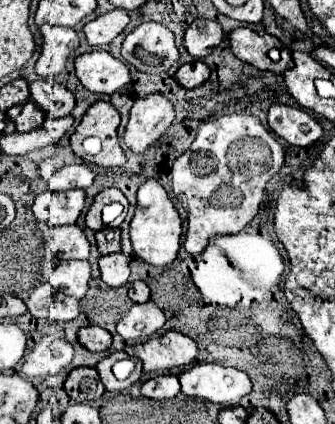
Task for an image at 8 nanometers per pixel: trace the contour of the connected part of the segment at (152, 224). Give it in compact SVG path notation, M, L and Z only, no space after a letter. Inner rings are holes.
M149 178L145 184L141 184L141 188L137 192L137 208L135 208L135 216L131 220L133 252L147 264L165 266L177 258L179 242L181 242L181 218L179 218L177 210L173 208L165 188L157 180Z

